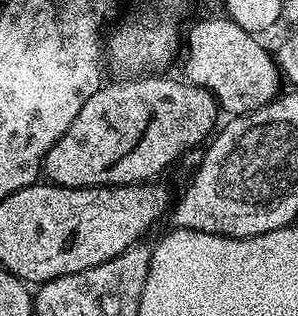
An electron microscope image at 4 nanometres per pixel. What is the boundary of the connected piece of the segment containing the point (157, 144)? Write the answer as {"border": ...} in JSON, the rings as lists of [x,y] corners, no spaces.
{"border":[[[147,75],[129,79],[127,83],[104,84],[97,89],[79,111],[75,121],[45,157],[43,171],[52,184],[67,189],[120,188],[146,184],[156,180],[183,153],[212,136],[219,120],[219,106],[212,93],[184,80],[165,79],[163,75]]]}

